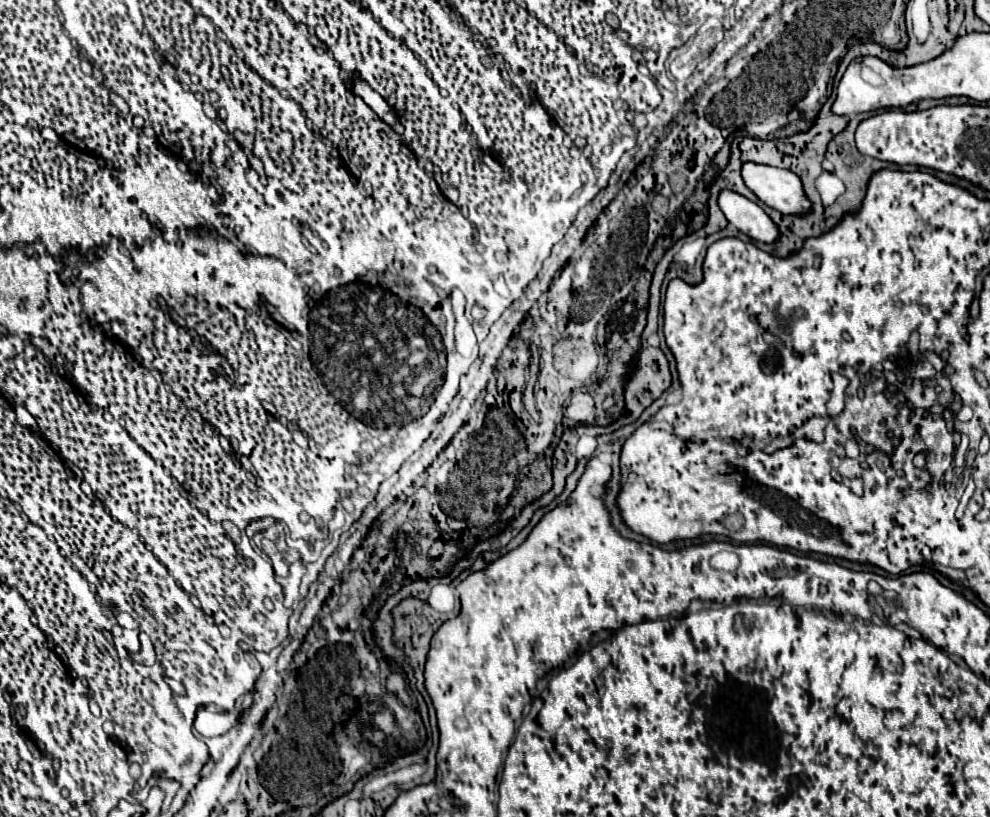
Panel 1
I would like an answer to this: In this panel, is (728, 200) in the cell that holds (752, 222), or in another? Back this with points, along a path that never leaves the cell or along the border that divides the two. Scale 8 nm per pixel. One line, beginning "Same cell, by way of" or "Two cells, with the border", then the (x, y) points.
Same cell, by way of (739, 213)

